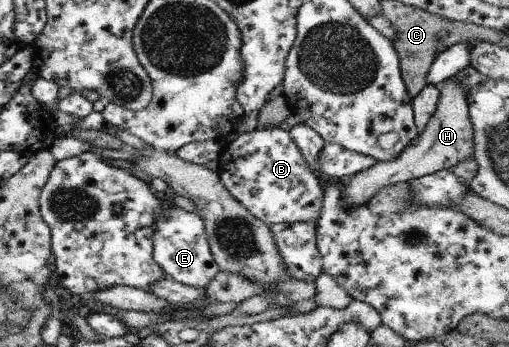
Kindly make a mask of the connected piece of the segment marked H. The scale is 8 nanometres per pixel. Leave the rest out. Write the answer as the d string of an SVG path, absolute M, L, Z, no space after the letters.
M452 77L437 85L440 98L435 113L429 118L425 129L414 144L406 147L394 160L377 162L366 170L346 179L342 187L342 196L348 208L366 204L377 190L408 182L438 171L450 170L459 162L471 158L474 152L474 129L470 120L467 93L458 80Z

